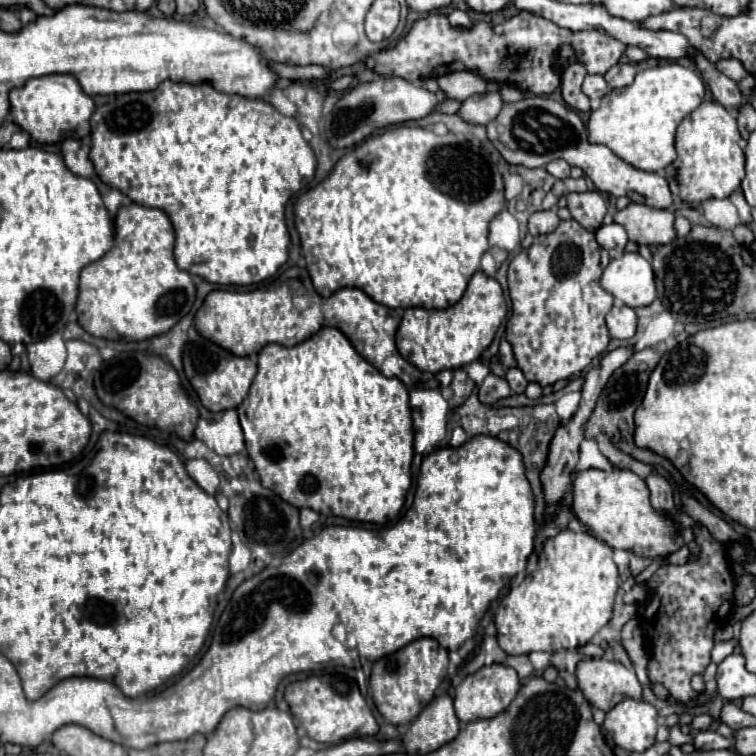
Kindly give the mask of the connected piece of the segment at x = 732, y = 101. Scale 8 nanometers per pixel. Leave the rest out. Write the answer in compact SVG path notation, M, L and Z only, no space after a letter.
M696 51L696 57L694 57L694 63L696 67L700 69L702 73L702 79L708 83L714 99L724 105L726 109L740 109L742 103L744 103L744 97L738 89L738 83L732 81L730 77L726 77L724 73L720 73L700 51Z

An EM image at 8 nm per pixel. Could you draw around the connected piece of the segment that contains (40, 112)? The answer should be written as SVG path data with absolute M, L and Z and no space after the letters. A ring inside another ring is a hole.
M46 75L38 79L26 81L24 87L14 87L8 95L10 99L10 115L16 125L20 125L34 141L38 143L58 143L66 137L78 137L82 139L84 135L90 133L90 115L94 111L94 101L90 95L86 95L78 81L72 75ZM44 103L64 103L58 109L58 115L52 123L52 131L48 129L48 121L44 119Z

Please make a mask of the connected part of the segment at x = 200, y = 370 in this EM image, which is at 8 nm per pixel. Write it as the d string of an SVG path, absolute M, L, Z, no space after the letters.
M204 337L186 343L182 363L190 385L196 389L202 405L212 413L220 413L230 407L236 409L248 395L248 389L256 375L256 363L250 357L238 357Z

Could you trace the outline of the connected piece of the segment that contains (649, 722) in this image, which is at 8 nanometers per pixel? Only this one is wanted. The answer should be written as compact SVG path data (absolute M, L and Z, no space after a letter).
M624 699L606 713L604 729L618 747L640 753L656 743L658 711L646 701Z

